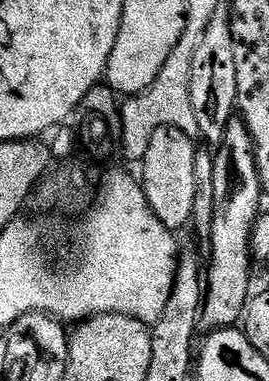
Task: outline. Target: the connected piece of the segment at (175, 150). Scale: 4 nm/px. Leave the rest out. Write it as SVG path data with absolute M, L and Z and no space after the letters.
M160 127L160 131L152 135L152 143L148 143L140 169L142 190L152 211L156 211L156 219L167 223L189 222L192 203L196 203L195 138L184 135L184 131L176 131L176 127Z

